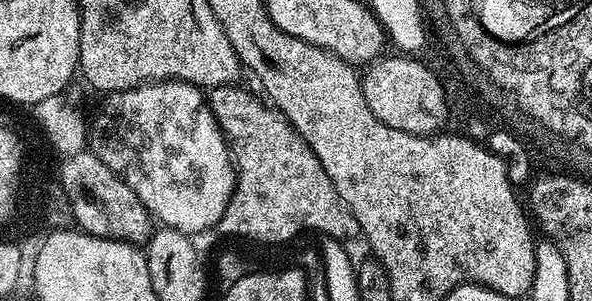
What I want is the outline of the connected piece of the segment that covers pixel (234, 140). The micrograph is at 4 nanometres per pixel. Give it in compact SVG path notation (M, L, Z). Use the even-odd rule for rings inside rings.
M218 85L206 96L234 161L232 197L220 219L218 232L261 240L264 244L288 240L303 228L313 228L341 242L359 236L360 227L354 214L341 202L322 162L318 162L314 150L296 133L294 125L271 103L238 87Z

